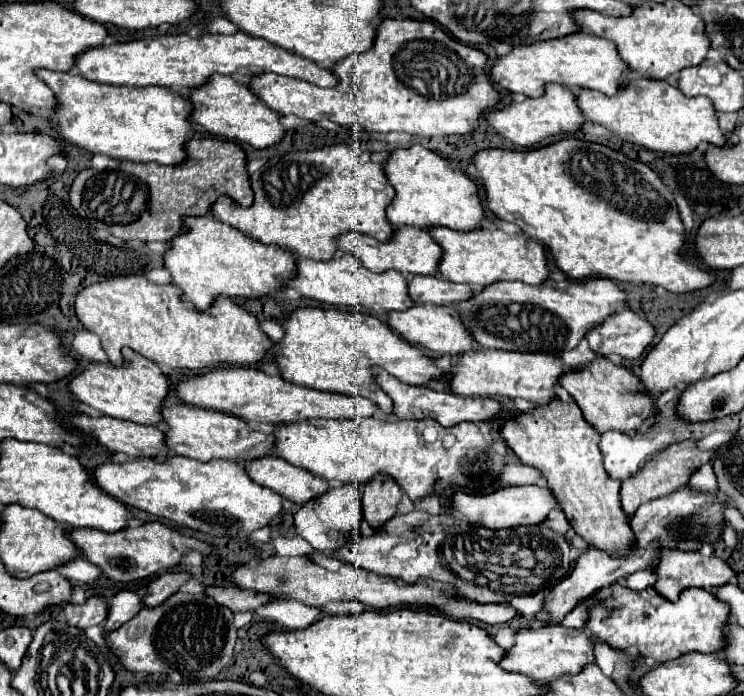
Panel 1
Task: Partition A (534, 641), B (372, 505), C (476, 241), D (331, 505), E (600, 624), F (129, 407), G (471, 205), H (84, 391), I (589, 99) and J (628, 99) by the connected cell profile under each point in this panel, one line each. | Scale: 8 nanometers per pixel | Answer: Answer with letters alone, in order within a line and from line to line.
A
B
C
D
E
F H
G
I J

